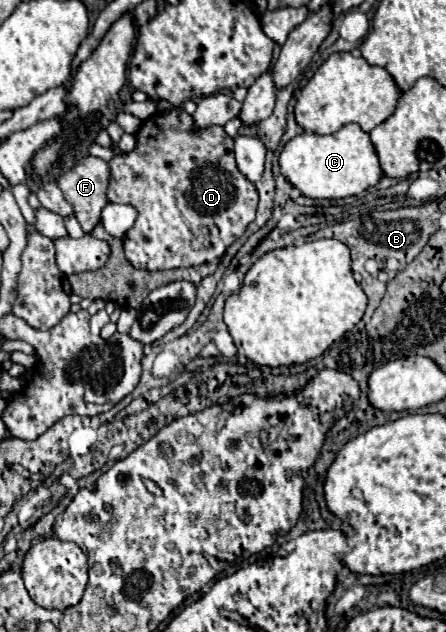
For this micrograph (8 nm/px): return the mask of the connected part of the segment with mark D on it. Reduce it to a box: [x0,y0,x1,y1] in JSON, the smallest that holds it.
[108,110,256,270]

